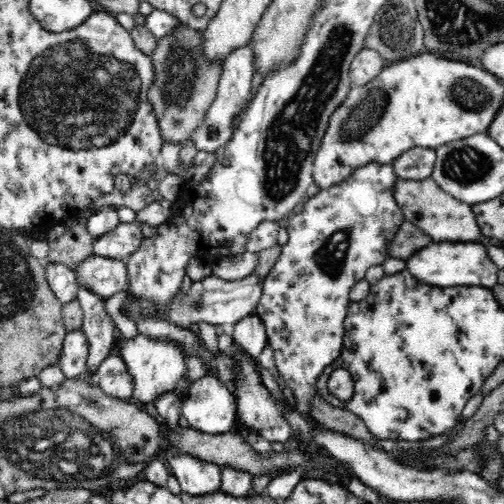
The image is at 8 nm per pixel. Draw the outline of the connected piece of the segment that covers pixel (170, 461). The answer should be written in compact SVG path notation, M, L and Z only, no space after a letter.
M176 449L164 450L159 457L169 466L171 475L179 481L181 493L191 496L223 493L221 468L216 464L180 454Z

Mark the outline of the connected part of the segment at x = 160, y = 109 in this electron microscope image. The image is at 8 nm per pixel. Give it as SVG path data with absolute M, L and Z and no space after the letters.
M186 25L178 28L177 34L159 40L152 55L156 80L148 91L164 142L184 142L191 132L204 120L210 104L216 96L218 79L223 62L207 62L200 53L202 32Z

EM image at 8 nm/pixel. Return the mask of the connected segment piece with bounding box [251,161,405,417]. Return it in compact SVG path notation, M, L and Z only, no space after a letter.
M372 161L352 171L338 184L320 189L288 217L288 226L285 227L288 233L287 244L282 247L280 257L261 282L261 295L251 314L257 316L265 326L267 344L273 348L279 375L287 383L293 404L304 415L312 417L308 401L316 393L317 378L343 347L344 321L351 301L350 288L364 278L370 266L382 265L388 260L390 244L405 221L392 196L396 177L391 164Z

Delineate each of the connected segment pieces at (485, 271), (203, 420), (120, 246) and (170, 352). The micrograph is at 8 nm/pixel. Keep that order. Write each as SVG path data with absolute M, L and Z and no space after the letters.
M456 241L436 242L418 254L407 258L408 271L424 281L440 287L449 286L481 286L482 288L492 288L497 282L499 268L492 262L487 252L487 246L483 246L476 241Z
M210 373L197 378L186 387L185 396L181 396L181 413L186 417L189 426L210 435L236 430L238 428L237 412L234 392L231 392L215 375Z
M120 223L108 234L93 240L93 254L104 258L126 261L142 247L143 234L140 226L133 223Z
M138 334L133 341L126 341L119 336L114 346L114 353L119 354L128 365L128 371L132 373L134 394L141 402L154 402L158 393L162 391L176 390L176 382L180 380L183 372L187 371L184 357L173 344L164 344L159 340L148 340Z

